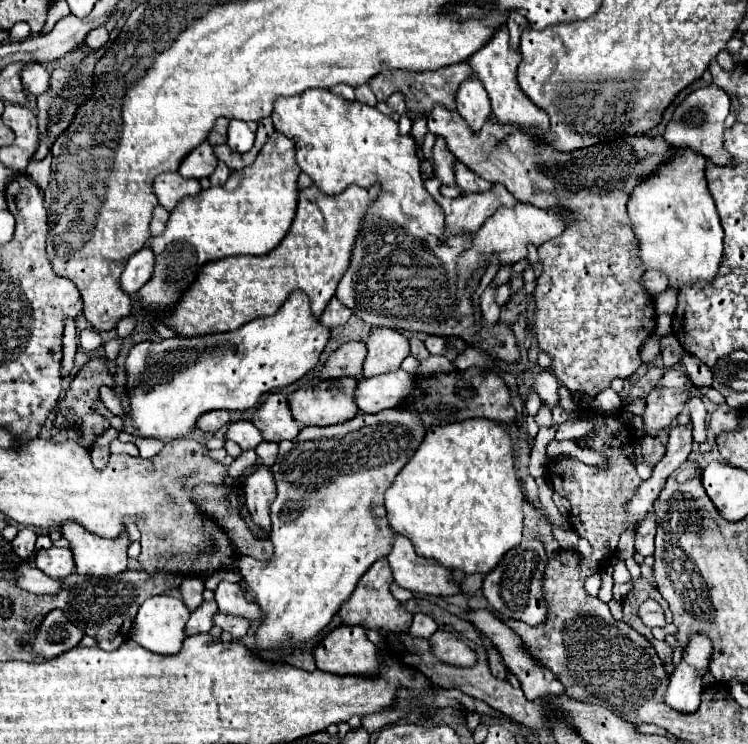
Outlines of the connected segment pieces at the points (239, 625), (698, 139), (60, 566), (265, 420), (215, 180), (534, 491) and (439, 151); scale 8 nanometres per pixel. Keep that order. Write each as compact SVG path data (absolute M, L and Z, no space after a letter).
M216 614L214 616L214 622L216 626L220 626L222 630L230 632L234 636L234 640L238 640L240 636L244 636L250 628L250 620L248 618L242 618L242 616L230 616L230 614Z
M714 84L692 92L684 102L696 102L696 104L712 104L708 106L692 106L692 104L682 104L678 110L678 118L666 126L668 130L668 144L670 146L680 146L680 148L692 148L700 154L704 154L708 160L712 160L716 166L726 166L732 162L730 152L724 148L724 120L730 112L730 98L726 96L724 90L716 88Z
M52 546L48 550L40 550L36 554L36 566L46 576L50 576L54 580L62 580L74 572L72 552L68 548L56 548L56 546Z
M274 392L266 398L266 402L254 412L252 424L262 432L266 442L290 440L300 432L290 414L288 400L280 392Z
M218 162L218 168L216 168L214 174L210 176L210 184L212 184L212 186L224 184L226 178L228 178L228 174L230 174L230 168L228 168L224 162Z
M526 478L526 482L522 484L524 488L524 494L526 494L526 500L534 506L538 506L538 484L534 482L534 478Z
M436 138L436 144L434 144L434 162L436 162L436 176L442 180L442 184L456 186L454 170L452 170L454 156L448 154L446 144L444 144L442 138Z

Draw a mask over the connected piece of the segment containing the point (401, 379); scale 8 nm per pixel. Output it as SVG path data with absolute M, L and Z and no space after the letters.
M396 370L382 376L360 378L354 402L364 414L378 414L386 408L396 408L402 398L406 398L406 390L410 390L410 374L404 370Z

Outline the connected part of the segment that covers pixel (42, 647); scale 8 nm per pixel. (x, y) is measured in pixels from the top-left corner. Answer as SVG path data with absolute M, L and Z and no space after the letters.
M52 610L42 626L40 626L40 638L34 642L34 652L42 654L46 658L56 658L72 648L78 646L82 640L82 630L78 630L74 624L66 620L62 610Z

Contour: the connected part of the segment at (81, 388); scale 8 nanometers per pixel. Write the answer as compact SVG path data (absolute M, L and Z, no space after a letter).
M92 358L88 364L84 364L78 374L74 376L70 388L66 390L66 396L64 400L60 402L60 408L56 412L56 418L54 418L54 426L50 430L52 434L52 442L64 442L64 440L74 440L78 442L80 446L84 446L86 450L92 450L92 444L96 442L96 438L100 438L100 434L110 428L110 422L96 412L94 404L100 400L100 388L102 386L110 386L110 388L116 388L116 382L114 382L114 376L108 372L106 364L102 358Z

